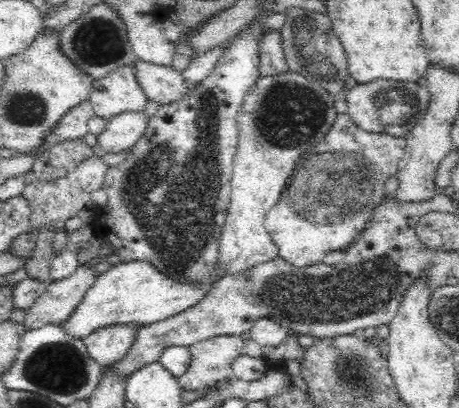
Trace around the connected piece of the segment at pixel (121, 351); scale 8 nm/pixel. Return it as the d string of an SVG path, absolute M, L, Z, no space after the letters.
M113 324L105 328L97 328L82 341L89 356L103 368L111 367L120 361L129 347L135 342L137 326L130 324Z

